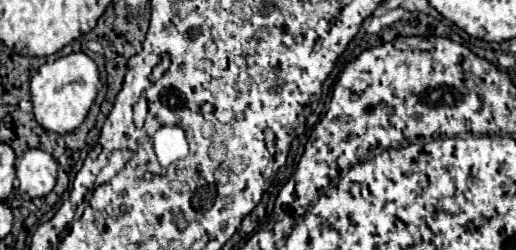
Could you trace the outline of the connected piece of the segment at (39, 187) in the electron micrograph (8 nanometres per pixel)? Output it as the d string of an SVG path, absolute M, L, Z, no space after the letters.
M29 149L23 159L17 161L17 179L19 179L19 193L25 201L43 197L51 193L57 181L57 161L41 151L41 149Z

